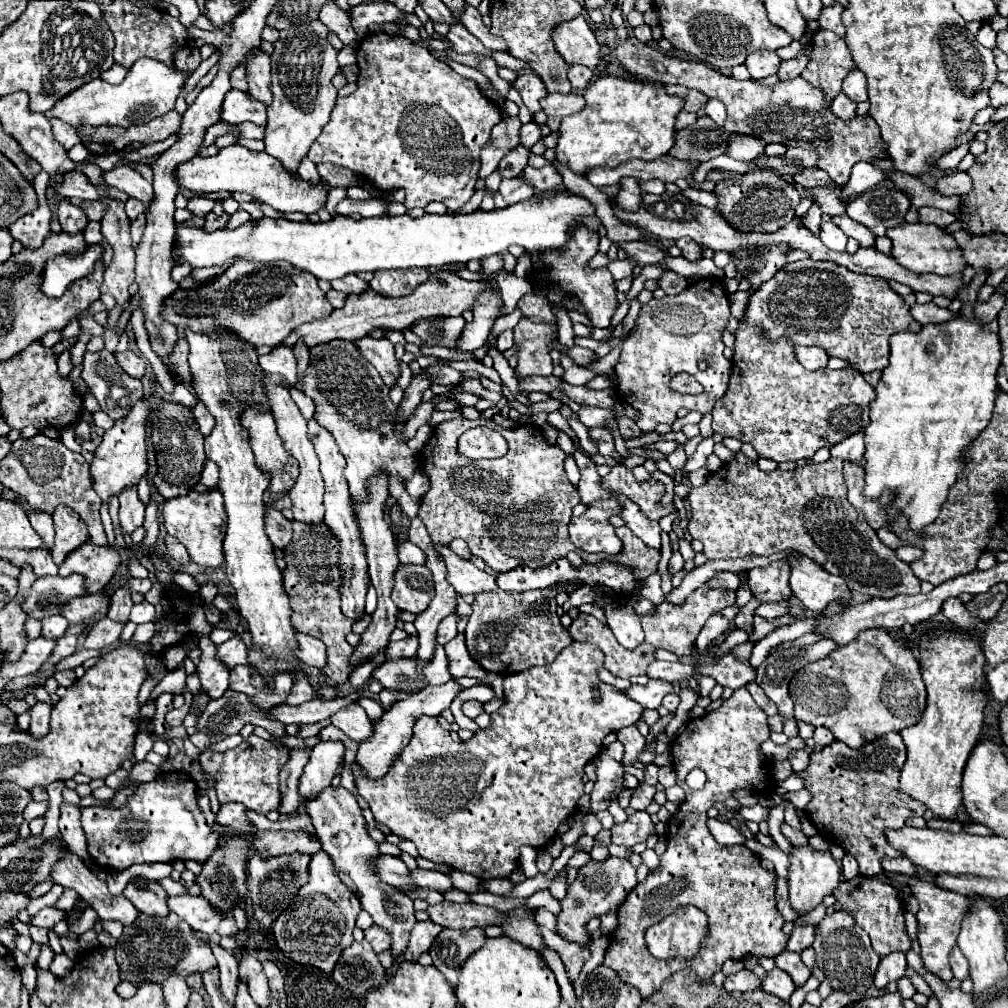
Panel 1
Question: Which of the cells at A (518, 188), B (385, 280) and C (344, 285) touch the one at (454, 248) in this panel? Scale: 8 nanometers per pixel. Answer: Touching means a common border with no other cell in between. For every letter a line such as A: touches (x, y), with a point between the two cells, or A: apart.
A: touches (522, 201)
B: touches (399, 268)
C: touches (343, 276)

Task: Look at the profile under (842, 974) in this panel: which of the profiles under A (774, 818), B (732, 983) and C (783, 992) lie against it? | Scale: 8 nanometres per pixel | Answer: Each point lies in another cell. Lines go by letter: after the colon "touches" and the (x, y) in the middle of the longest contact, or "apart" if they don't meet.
A: apart
B: apart
C: apart

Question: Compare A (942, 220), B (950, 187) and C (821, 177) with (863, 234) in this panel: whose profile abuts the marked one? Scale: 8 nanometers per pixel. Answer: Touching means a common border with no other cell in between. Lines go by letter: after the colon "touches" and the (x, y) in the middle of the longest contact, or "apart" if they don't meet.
A: apart
B: apart
C: apart

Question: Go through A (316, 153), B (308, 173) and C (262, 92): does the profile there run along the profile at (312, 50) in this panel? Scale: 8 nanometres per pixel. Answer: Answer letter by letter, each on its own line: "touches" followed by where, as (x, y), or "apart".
A: touches (323, 127)
B: touches (299, 164)
C: touches (270, 81)

